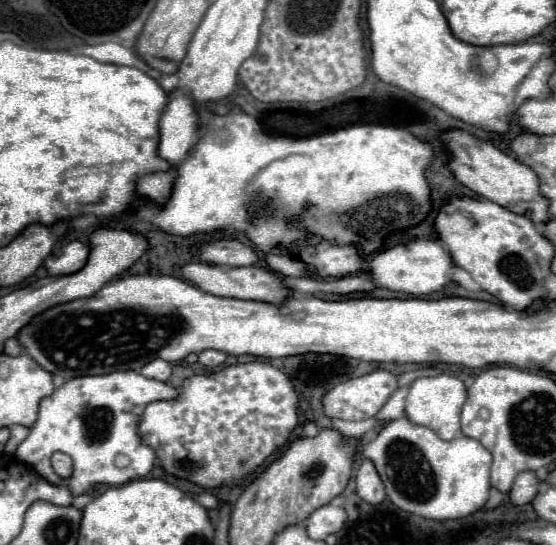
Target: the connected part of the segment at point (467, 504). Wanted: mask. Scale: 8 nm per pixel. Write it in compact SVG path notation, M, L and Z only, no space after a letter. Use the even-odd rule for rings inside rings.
M407 417L389 421L381 433L363 447L363 457L373 461L387 497L397 505L399 509L407 513L415 513L425 519L435 519L435 521L447 521L447 519L461 519L467 517L475 511L479 511L489 497L489 467L491 467L491 453L475 439L471 437L459 437L453 441L443 441L439 439L431 429L413 425Z

